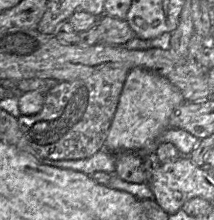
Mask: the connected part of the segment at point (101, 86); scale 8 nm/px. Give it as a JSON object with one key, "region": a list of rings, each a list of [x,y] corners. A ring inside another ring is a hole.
{"region":[[[109,64],[86,78],[61,81],[49,89],[40,112],[17,117],[31,147],[51,160],[85,159],[104,149],[129,70],[125,64]]]}

